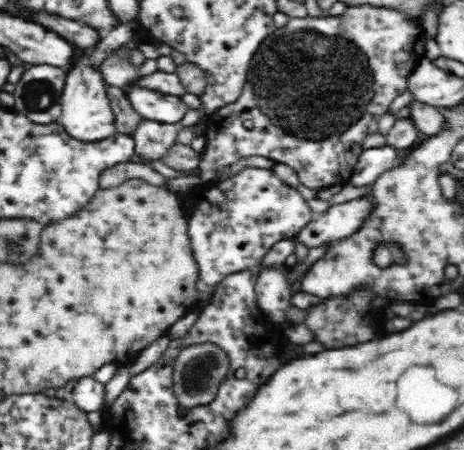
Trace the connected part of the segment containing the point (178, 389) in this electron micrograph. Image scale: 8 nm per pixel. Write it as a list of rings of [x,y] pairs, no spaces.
[[[200,343],[182,348],[172,361],[173,389],[180,400],[181,408],[203,406],[217,396],[219,383],[229,375],[229,357],[226,351],[215,343]]]

